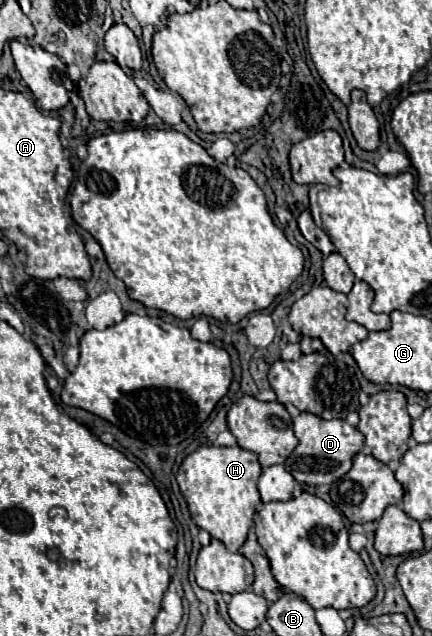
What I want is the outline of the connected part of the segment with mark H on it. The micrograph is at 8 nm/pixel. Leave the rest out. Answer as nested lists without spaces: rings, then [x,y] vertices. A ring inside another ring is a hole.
[[[200,446],[196,452],[188,454],[178,468],[176,480],[192,520],[210,536],[224,542],[224,546],[232,552],[242,548],[252,526],[256,506],[260,504],[260,494],[256,488],[260,472],[262,466],[258,456],[240,446]]]

